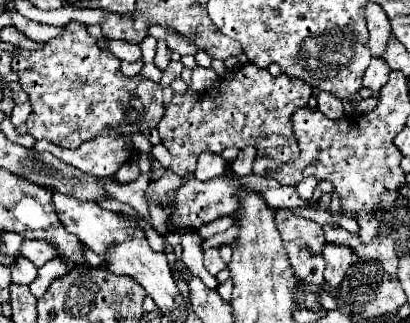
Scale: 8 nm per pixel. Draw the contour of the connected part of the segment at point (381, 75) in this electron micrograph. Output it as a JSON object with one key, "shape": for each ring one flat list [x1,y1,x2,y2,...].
{"shape":[[373,58,371,64,369,64,369,68,363,74,363,86,369,88,369,90,373,90,373,92,381,90,381,86,387,82,389,72,391,72,391,68,381,58]]}

